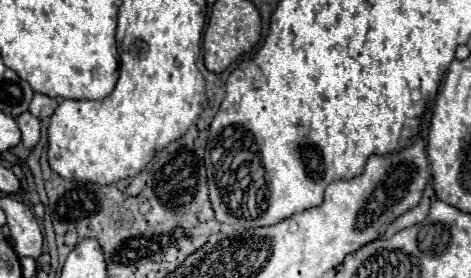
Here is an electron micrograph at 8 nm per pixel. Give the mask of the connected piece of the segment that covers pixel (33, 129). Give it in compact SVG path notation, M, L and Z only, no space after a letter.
M23 112L17 116L17 124L21 130L21 140L27 148L33 148L39 142L39 120L31 116L31 112Z

